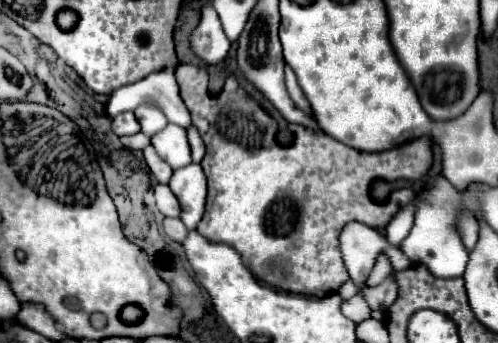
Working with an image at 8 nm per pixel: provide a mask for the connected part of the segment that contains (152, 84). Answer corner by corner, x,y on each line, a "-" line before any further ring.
174,70
152,72
140,82
126,84
110,94
106,112
110,118
122,112
134,111
138,104
158,104
164,114
180,114
180,92
174,78

